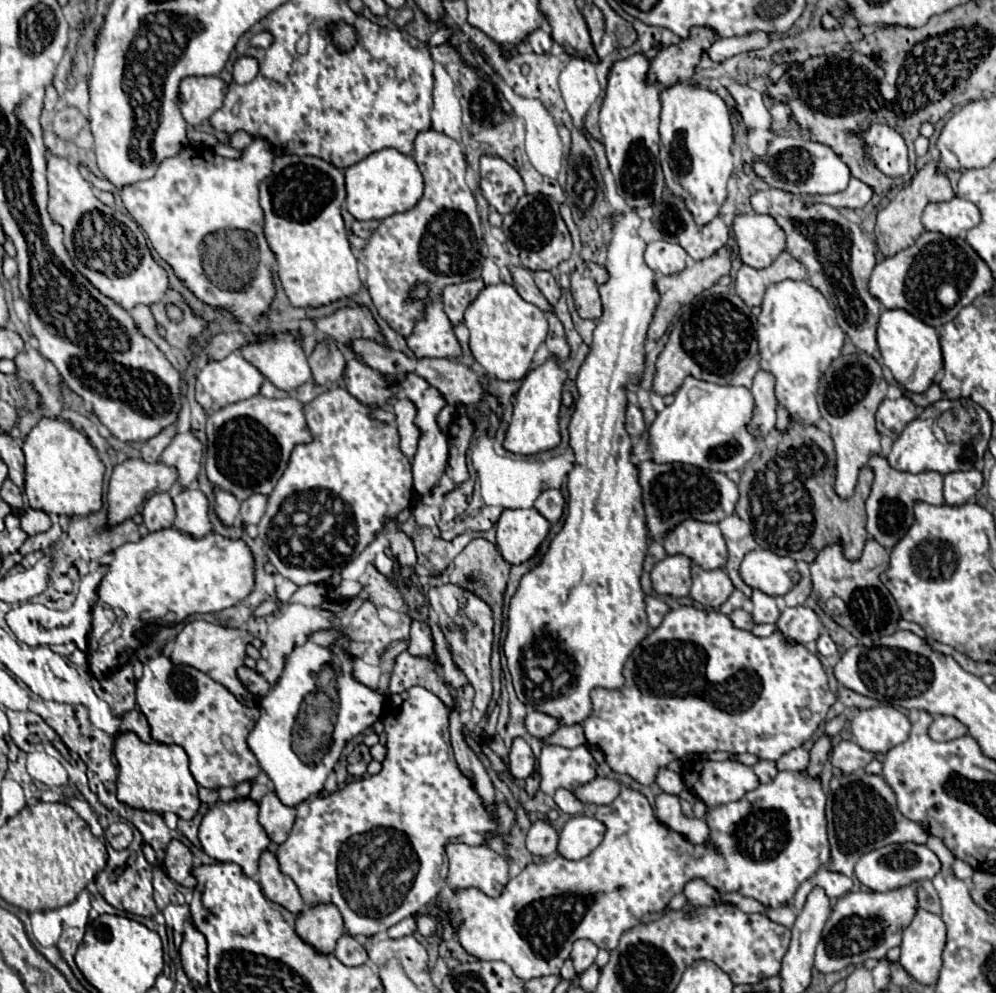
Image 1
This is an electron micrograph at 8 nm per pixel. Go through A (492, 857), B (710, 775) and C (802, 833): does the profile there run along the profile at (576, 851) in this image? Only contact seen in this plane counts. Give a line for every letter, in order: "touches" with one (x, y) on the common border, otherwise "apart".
A: apart
B: apart
C: touches (592, 849)

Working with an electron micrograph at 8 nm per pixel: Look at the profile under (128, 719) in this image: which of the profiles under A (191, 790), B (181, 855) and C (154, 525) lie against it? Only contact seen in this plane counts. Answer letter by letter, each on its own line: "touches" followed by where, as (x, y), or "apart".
A: touches (137, 737)
B: apart
C: apart

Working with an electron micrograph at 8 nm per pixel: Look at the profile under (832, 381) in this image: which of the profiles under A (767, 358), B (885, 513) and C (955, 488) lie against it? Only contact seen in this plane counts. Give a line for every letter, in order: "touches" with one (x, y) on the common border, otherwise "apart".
A: touches (820, 385)
B: touches (873, 456)
C: apart

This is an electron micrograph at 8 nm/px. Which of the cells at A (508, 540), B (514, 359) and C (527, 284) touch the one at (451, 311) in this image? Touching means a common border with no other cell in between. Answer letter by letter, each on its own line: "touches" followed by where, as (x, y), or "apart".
A: apart
B: touches (471, 304)
C: apart

